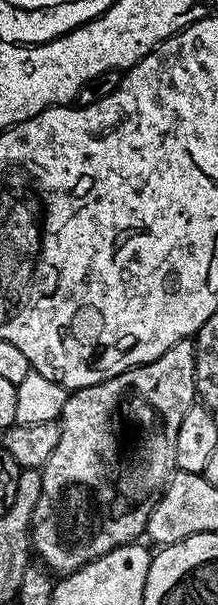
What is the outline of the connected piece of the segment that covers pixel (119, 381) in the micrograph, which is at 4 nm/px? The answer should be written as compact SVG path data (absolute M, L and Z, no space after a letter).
M187 340L172 344L172 348L168 348L168 352L164 352L160 356L156 356L156 360L145 362L142 366L133 366L131 370L126 370L123 374L112 376L112 380L104 380L95 386L73 391L73 393L67 397L60 419L60 440L56 440L56 448L52 448L52 456L48 456L46 463L40 467L42 471L40 500L36 502L34 515L30 521L30 540L33 553L40 559L42 565L55 575L65 576L67 574L74 574L80 568L87 566L92 560L96 560L100 556L104 556L108 552L112 552L121 546L129 546L137 543L139 539L145 535L150 510L153 508L158 495L162 493L166 483L169 482L170 475L175 473L176 470L174 465L174 445L176 444L176 438L162 438L162 430L164 430L166 424L158 424L158 426L156 426L156 422L154 422L154 424L146 424L146 422L142 422L142 420L138 418L138 414L136 414L138 406L134 406L134 404L138 404L138 400L142 400L142 398L132 398L132 400L136 400L136 402L130 402L130 400L126 402L126 400L122 398L122 394L124 394L124 396L126 396L126 394L130 396L132 390L146 390L146 378L160 378L160 374L174 374L174 370L194 370L193 341Z

